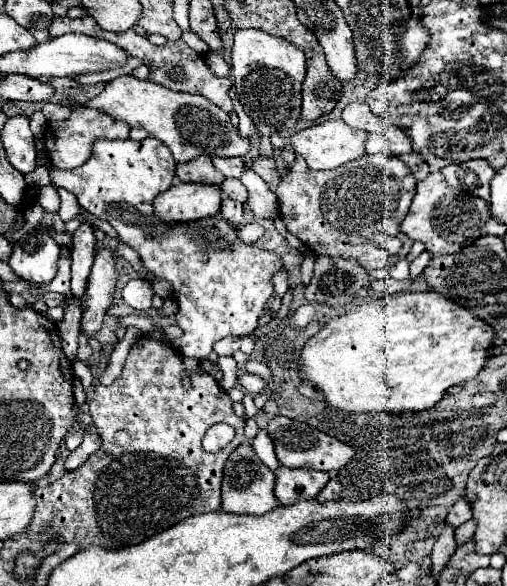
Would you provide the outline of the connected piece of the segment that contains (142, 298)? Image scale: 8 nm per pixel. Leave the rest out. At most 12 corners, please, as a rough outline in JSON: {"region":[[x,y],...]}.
{"region":[[133,278],[123,288],[123,300],[133,310],[149,310],[153,288]]}

